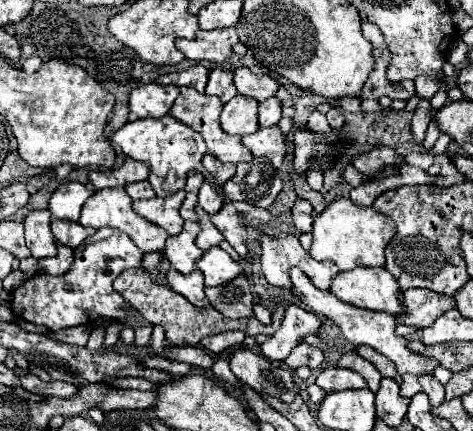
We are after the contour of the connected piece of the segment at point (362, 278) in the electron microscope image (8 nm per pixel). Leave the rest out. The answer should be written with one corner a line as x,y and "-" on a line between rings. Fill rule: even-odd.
358,265
350,271
338,273
332,281
330,291
356,307
402,313
402,291
396,285
396,279
384,267
364,267

